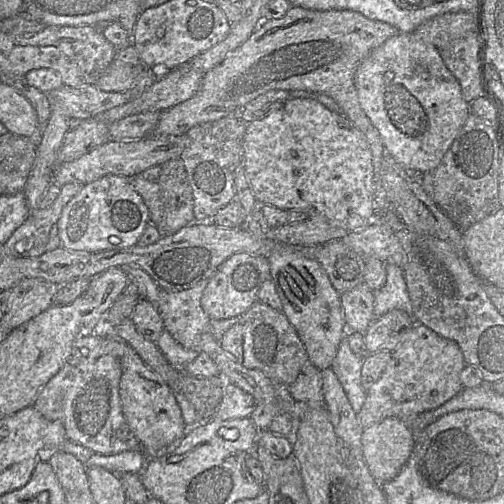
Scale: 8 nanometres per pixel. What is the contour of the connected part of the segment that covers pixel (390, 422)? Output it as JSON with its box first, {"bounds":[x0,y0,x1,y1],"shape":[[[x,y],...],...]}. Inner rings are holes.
{"bounds":[363,417,416,484],"shape":[[[388,417],[365,428],[363,454],[373,478],[380,484],[394,479],[415,449],[416,439],[405,422]]]}

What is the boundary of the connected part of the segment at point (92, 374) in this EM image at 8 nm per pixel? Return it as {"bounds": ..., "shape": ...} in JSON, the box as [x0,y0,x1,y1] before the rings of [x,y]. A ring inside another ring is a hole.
{"bounds":[34,335,141,455],"shape":[[[81,335],[74,341],[70,356],[64,366],[40,390],[34,401],[34,408],[46,419],[61,422],[69,440],[91,449],[94,453],[109,455],[140,450],[141,444],[130,429],[122,410],[120,358],[124,351],[125,342],[116,337]]]}

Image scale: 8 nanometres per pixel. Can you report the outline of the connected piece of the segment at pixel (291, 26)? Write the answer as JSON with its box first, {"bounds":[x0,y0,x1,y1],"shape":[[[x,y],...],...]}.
{"bounds":[154,4,399,219],"shape":[[[291,4],[280,18],[264,18],[258,27],[222,62],[204,74],[199,90],[189,99],[160,113],[154,136],[182,135],[192,127],[238,114],[243,107],[269,90],[320,92],[335,100],[345,116],[361,130],[370,146],[374,169],[375,219],[389,209],[381,184],[380,167],[386,150],[371,128],[357,95],[354,76],[359,64],[399,30],[380,20],[346,9],[313,10]]]}

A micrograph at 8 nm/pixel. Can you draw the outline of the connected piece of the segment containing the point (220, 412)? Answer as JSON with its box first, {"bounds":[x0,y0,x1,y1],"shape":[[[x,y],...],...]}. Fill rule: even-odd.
{"bounds":[213,383,255,420],"shape":[[[230,383],[213,418],[227,420],[250,417],[255,407],[252,395]]]}

